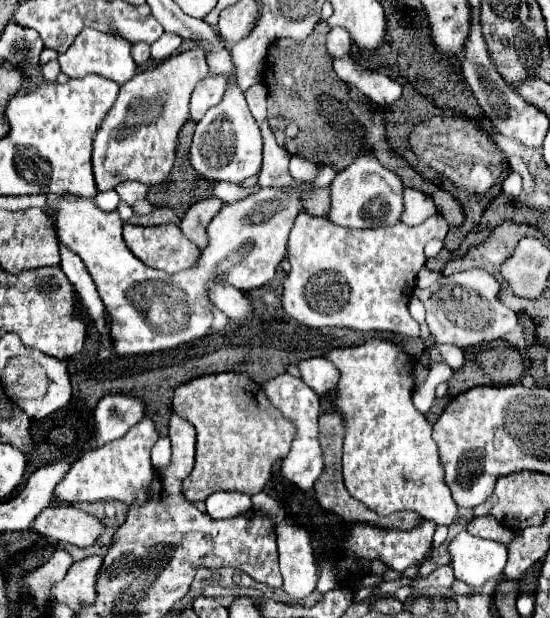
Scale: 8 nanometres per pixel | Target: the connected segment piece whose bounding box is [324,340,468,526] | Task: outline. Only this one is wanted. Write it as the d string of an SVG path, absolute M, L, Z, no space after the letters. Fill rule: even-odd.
M368 340L360 346L344 346L332 348L324 354L338 370L340 380L336 384L336 398L334 408L342 416L344 428L344 486L362 504L374 510L380 516L388 516L394 512L418 512L422 518L434 520L436 524L468 524L458 514L458 508L444 484L444 470L438 458L438 448L432 440L432 426L422 412L418 412L412 404L412 390L414 390L414 366L416 360L408 356L400 346L388 340Z

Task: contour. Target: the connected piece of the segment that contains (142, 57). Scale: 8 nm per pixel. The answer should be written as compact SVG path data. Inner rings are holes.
M144 42L134 44L132 46L132 58L136 60L136 64L144 64L150 58L150 46L144 44Z

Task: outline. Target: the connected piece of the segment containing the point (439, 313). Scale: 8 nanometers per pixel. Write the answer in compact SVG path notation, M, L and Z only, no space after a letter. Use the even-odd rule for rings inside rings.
M472 268L452 276L442 276L442 280L426 290L414 288L414 296L420 296L424 302L426 324L442 344L468 348L502 338L518 326L518 316L500 300L500 282L486 270Z

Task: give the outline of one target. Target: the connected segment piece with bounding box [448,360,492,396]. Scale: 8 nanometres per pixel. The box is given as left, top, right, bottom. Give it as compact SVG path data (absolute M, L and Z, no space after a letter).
M466 360L466 364L460 370L454 370L448 386L450 386L450 396L458 396L474 386L486 386L486 384L492 384L492 380L488 380L488 376L480 372L480 366L474 360Z

